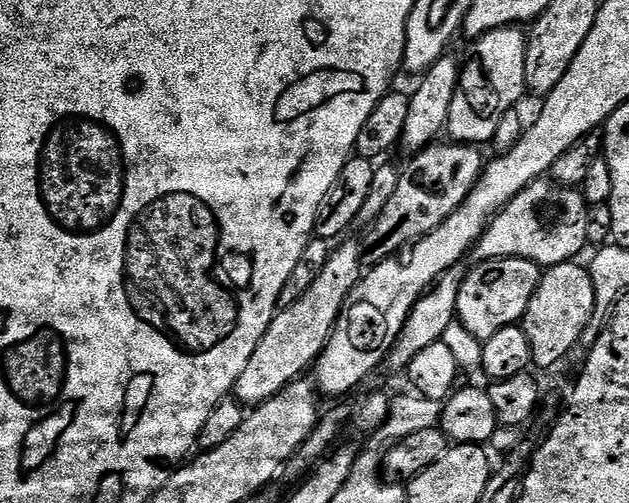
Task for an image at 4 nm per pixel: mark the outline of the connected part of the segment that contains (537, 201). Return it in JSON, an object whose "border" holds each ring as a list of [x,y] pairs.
{"border":[[[550,178],[533,180],[486,225],[486,231],[476,245],[477,259],[531,260],[543,269],[573,261],[588,244],[590,209],[591,205],[586,203],[578,188],[567,188]]]}

